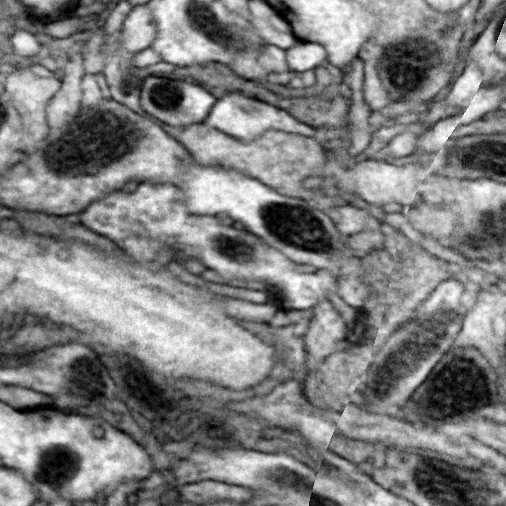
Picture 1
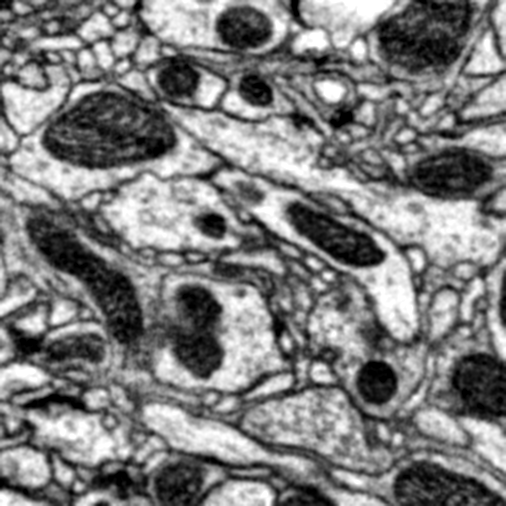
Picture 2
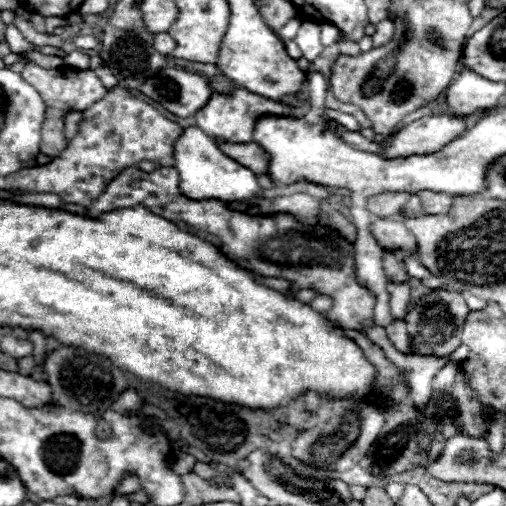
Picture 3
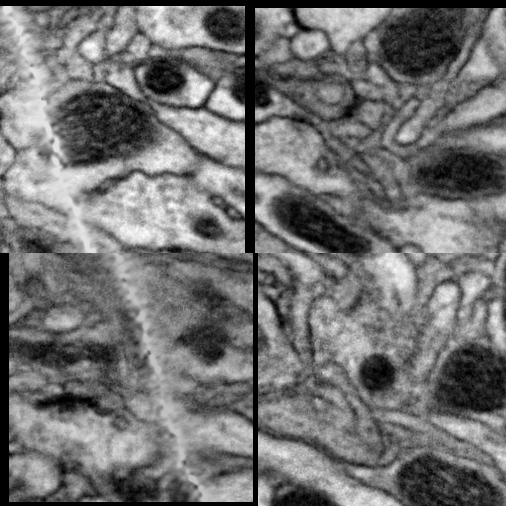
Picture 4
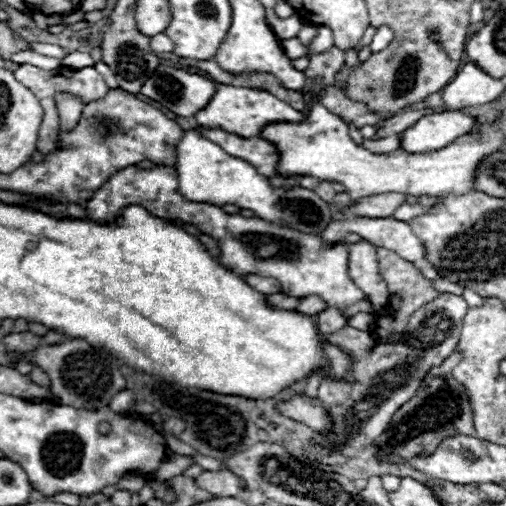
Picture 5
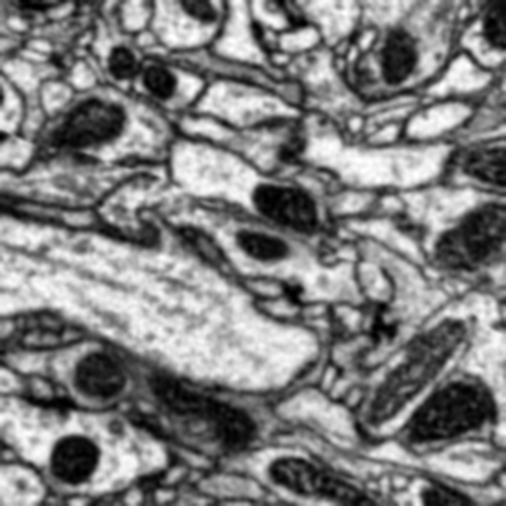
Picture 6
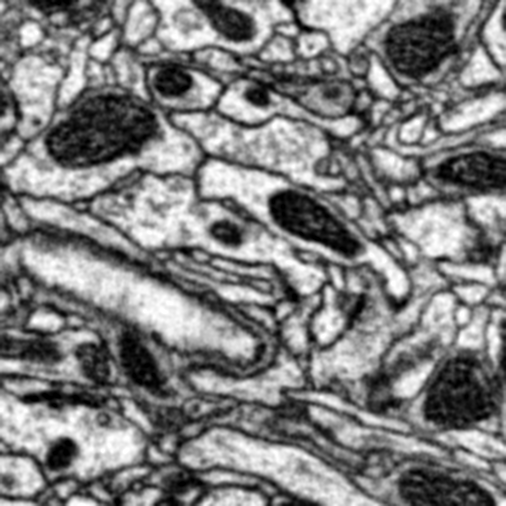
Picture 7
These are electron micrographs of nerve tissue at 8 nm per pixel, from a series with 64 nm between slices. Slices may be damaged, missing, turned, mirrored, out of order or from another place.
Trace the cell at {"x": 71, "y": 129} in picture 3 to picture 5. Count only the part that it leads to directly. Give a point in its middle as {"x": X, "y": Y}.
{"x": 69, "y": 107}

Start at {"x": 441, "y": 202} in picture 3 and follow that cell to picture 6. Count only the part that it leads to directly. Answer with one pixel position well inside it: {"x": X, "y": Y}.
{"x": 391, "y": 205}

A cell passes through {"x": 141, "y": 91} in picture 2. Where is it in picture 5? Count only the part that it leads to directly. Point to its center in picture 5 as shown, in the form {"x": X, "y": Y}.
{"x": 128, "y": 53}

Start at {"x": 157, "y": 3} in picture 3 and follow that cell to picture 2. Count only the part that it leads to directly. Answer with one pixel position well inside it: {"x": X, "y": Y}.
{"x": 123, "y": 44}

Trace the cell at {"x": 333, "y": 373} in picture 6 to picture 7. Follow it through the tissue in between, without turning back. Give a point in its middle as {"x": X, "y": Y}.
{"x": 329, "y": 322}

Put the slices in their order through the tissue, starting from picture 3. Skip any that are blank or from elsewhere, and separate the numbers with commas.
3, 5, 6, 1, 7, 4, 2

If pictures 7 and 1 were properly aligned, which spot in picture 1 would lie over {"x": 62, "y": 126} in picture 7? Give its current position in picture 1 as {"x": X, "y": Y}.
{"x": 57, "y": 138}

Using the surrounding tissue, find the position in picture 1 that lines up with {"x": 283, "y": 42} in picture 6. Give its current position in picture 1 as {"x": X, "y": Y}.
{"x": 290, "y": 59}

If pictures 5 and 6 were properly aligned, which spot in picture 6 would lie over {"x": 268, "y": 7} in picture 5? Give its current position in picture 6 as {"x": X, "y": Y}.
{"x": 256, "y": 2}

